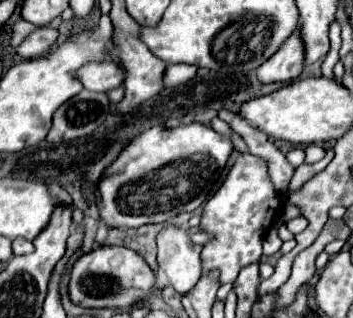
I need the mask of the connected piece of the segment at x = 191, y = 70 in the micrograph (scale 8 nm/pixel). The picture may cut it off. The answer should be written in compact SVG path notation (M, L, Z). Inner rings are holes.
M185 63L167 65L167 71L165 71L165 87L181 85L181 83L189 81L191 77L195 77L195 73L197 73L197 67L195 65L185 65Z

